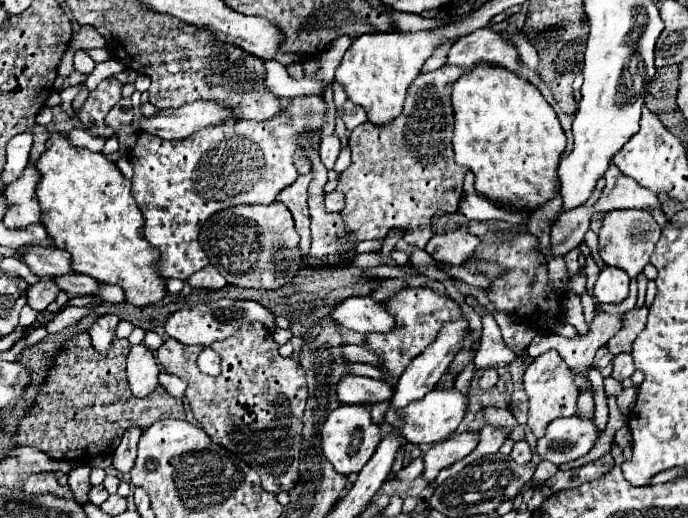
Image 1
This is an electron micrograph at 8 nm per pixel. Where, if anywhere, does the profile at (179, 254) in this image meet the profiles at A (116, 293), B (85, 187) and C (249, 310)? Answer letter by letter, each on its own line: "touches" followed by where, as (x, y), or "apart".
A: apart
B: touches (143, 231)
C: apart

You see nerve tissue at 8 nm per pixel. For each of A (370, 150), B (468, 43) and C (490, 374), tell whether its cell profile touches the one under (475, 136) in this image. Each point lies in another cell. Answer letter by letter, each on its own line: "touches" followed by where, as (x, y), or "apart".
A: touches (453, 124)
B: touches (493, 66)
C: apart

